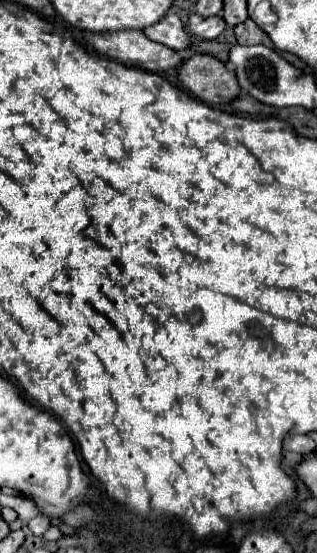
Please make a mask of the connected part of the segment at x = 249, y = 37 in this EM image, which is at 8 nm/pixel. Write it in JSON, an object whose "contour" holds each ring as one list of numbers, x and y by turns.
{"contour":[[246,19,244,23,236,25,234,31,240,45,266,45,270,49,276,49,274,43,268,39,268,35,252,19]]}

